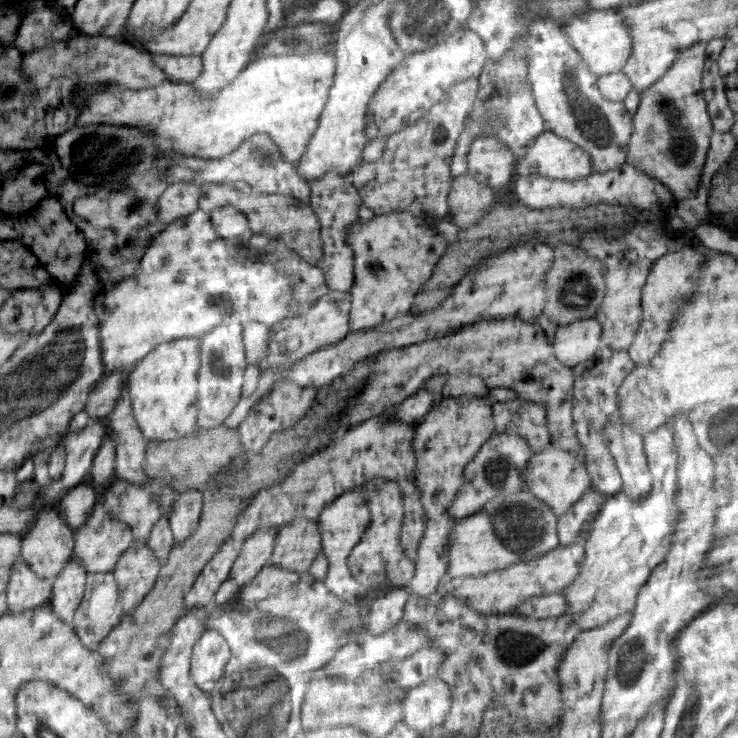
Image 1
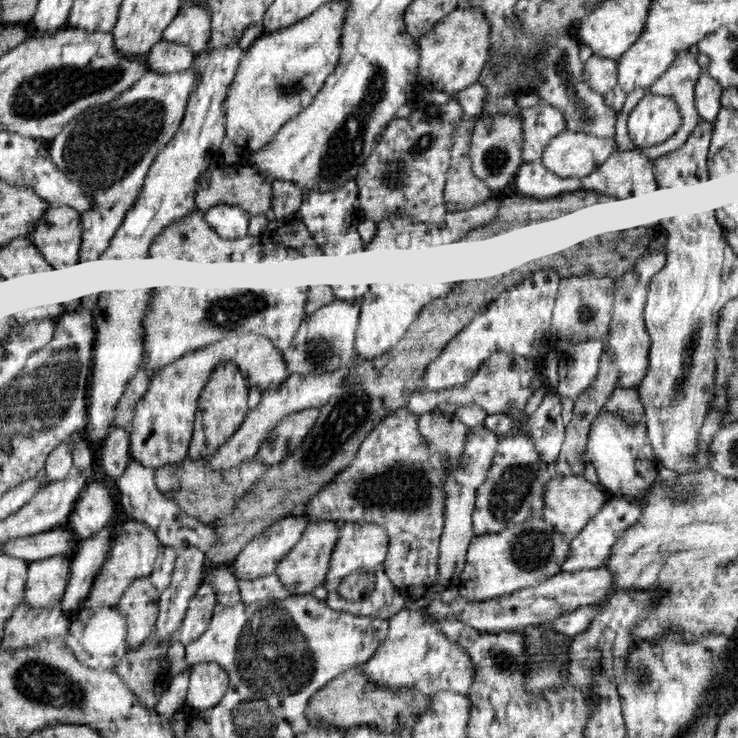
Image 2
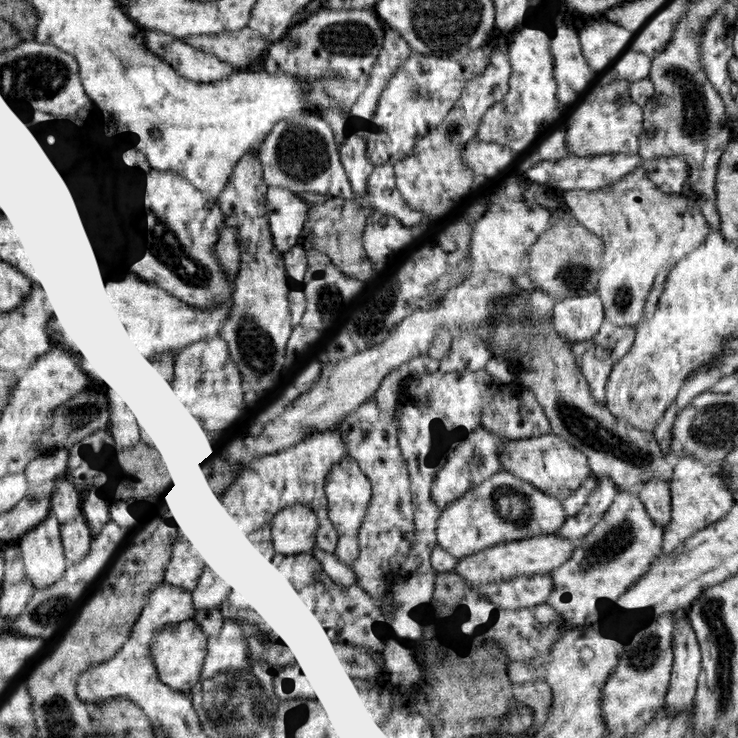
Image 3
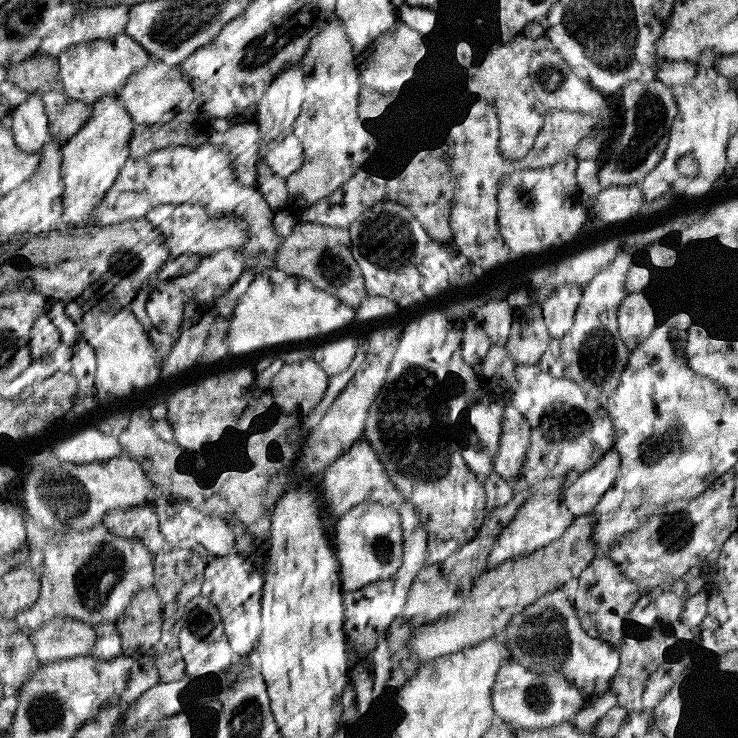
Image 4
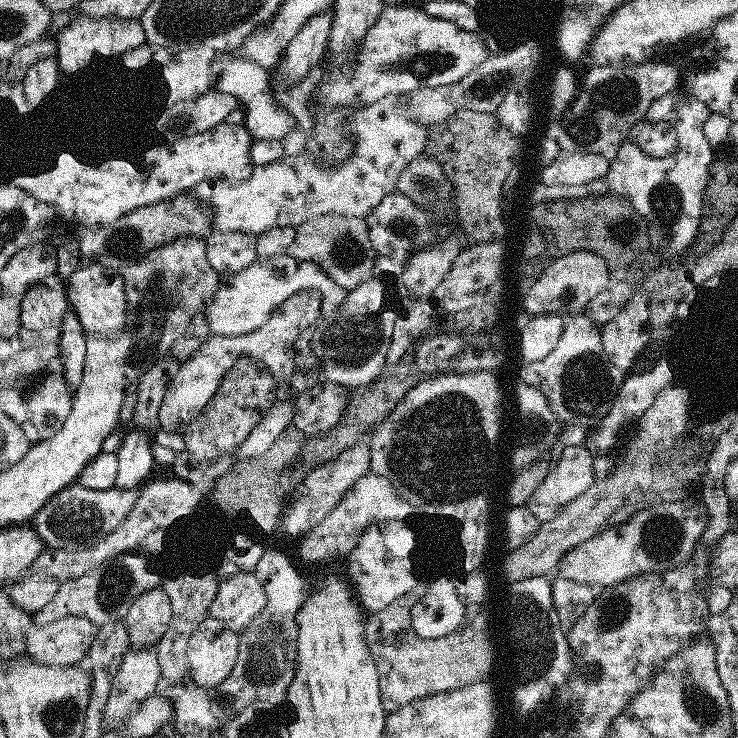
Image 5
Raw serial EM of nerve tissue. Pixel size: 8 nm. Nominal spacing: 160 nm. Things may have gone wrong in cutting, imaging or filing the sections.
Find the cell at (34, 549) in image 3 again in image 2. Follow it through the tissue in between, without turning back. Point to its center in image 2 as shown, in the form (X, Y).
(47, 579)

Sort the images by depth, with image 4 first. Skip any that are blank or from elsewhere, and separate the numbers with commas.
4, 5, 2, 1, 3

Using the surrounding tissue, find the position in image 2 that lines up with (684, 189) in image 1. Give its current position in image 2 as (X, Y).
(682, 176)

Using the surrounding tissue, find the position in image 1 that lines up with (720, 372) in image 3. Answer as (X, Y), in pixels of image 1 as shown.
(718, 386)

